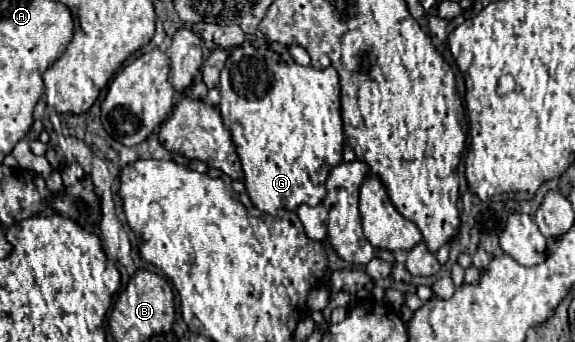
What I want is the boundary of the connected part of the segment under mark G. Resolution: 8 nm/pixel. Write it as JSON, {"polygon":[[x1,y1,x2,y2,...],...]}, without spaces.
{"polygon":[[250,41,242,43,240,47,232,49,230,51,230,57,220,73,219,81,220,95,222,95,222,101,220,101,220,113,222,113,222,121,224,121,224,127,228,127,230,135,232,135,232,141,236,145,236,151,238,151,238,157,240,157,240,163,242,163,242,169,244,169,244,183,246,183,246,191,252,199,252,203,268,213,268,215,276,215,278,209,288,209,288,211,294,211,298,209,300,205,310,205,310,207,316,207,318,203,322,203,324,195,326,195,326,187,324,187,324,181,328,177,328,171,334,167,334,165,340,165,342,163,342,147,344,147,344,133,342,133,342,117,340,117,340,81,338,81,338,73,334,67,328,67,328,69,322,69,322,71,316,71,314,67,302,67,298,63,282,63,282,57,272,51,272,49,266,49,266,47,254,47]]}

